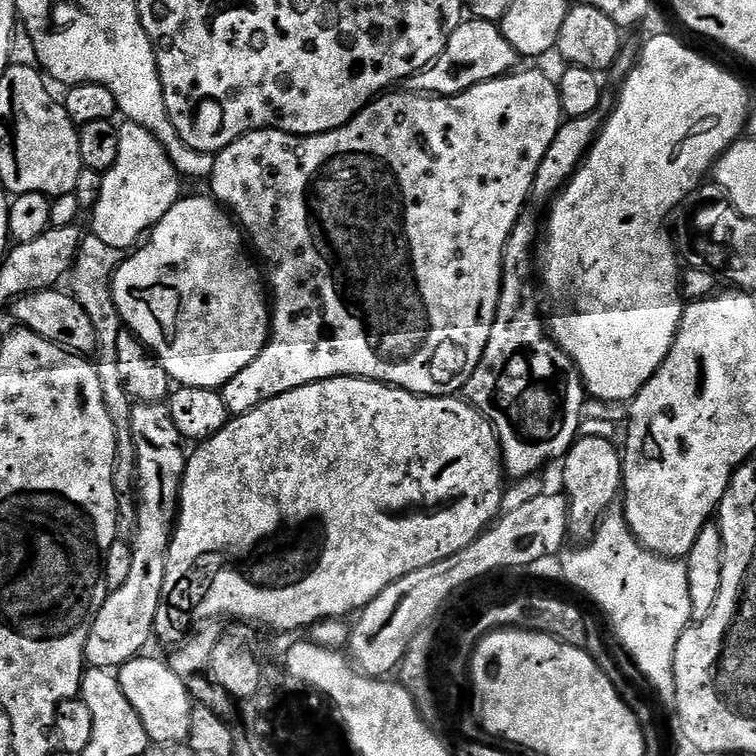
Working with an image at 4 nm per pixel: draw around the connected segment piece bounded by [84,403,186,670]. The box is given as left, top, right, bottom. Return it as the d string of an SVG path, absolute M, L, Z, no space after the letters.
M167 403L136 404L130 426L136 443L136 478L138 507L136 530L130 543L134 563L122 586L109 591L102 610L92 623L90 638L86 638L84 658L88 668L118 670L126 662L135 660L154 636L158 602L162 598L162 582L166 578L166 558L176 527L180 503L180 483L184 481L185 445Z

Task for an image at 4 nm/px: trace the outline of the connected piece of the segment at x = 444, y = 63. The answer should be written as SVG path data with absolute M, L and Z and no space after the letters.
M468 18L457 26L454 34L450 34L442 54L434 63L408 77L406 88L409 92L425 96L457 96L482 82L517 71L516 63L518 57L514 46L506 42L499 23Z

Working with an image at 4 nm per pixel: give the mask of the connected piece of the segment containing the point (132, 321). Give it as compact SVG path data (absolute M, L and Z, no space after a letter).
M211 195L187 196L179 199L166 216L158 221L156 226L151 229L147 239L131 253L133 256L129 260L128 257L121 259L120 268L114 274L112 293L114 294L114 302L118 306L118 314L123 327L127 331L133 332L150 349L152 355L160 359L162 366L177 385L185 388L214 388L220 390L223 389L226 382L230 382L230 378L234 378L234 374L246 370L246 366L250 366L250 362L254 362L254 358L258 358L258 354L264 349L264 343L268 340L270 331L270 300L266 295L265 277L262 275L261 269L260 272L256 269L257 261L255 259L252 261L244 253L246 240L241 229L234 223L233 217Z

